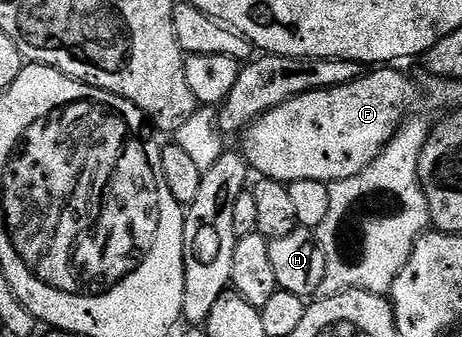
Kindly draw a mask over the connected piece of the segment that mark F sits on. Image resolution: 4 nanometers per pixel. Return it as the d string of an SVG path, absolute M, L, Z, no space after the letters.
M379 66L368 71L360 80L354 80L345 86L306 92L289 98L289 102L281 102L281 106L270 108L242 133L243 157L254 171L255 168L259 171L260 177L268 180L334 182L353 178L353 174L361 174L361 170L374 162L384 146L395 137L395 131L407 119L417 96L417 88L411 85L410 78L403 72L394 72L395 70L391 66Z

